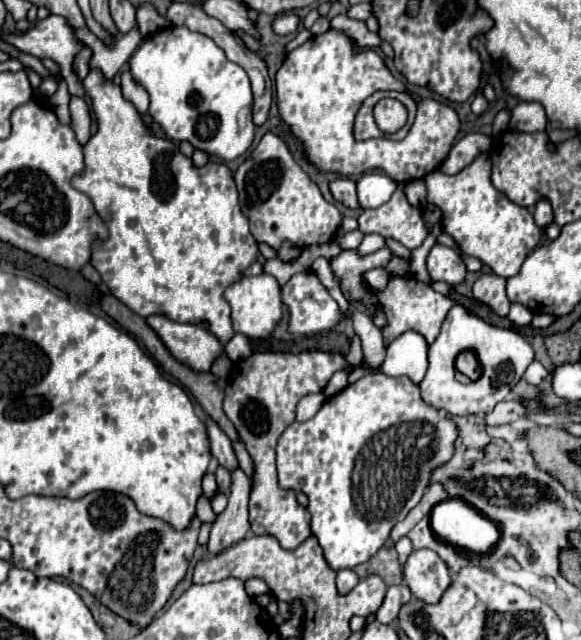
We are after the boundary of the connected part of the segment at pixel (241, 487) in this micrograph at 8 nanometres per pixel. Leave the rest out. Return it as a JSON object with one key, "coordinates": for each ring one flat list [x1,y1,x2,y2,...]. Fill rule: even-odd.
{"coordinates":[[238,468,232,472,228,506,212,524,210,542,208,542,208,554,210,556,222,554,224,550,232,548,236,542,240,542,248,536,248,532,250,532,248,496,250,496,250,480]]}

